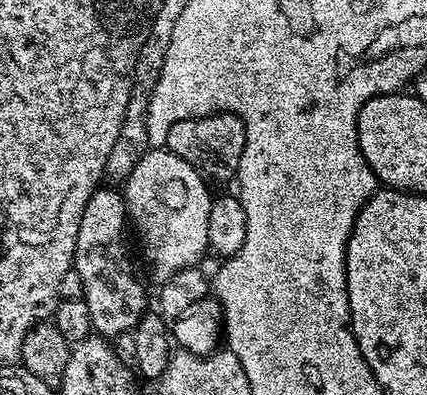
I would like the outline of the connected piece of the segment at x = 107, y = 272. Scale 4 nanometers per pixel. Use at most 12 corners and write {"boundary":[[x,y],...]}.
{"boundary":[[124,194],[88,196],[73,242],[92,330],[130,334],[148,312],[127,250]]}

